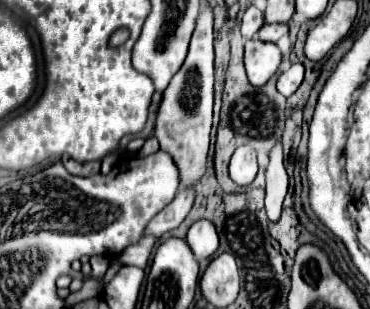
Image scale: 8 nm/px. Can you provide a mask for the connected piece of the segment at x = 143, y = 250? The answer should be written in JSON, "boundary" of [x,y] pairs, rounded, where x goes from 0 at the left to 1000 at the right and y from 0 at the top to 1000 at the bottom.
{"boundary":[[[386,764],[370,790],[343,796],[343,803],[338,803],[338,816],[316,828],[316,841],[327,841],[332,854],[349,854],[349,861],[392,867],[392,861],[397,861],[397,841],[403,841],[403,822],[408,822],[414,790],[419,790],[419,764]]]}

